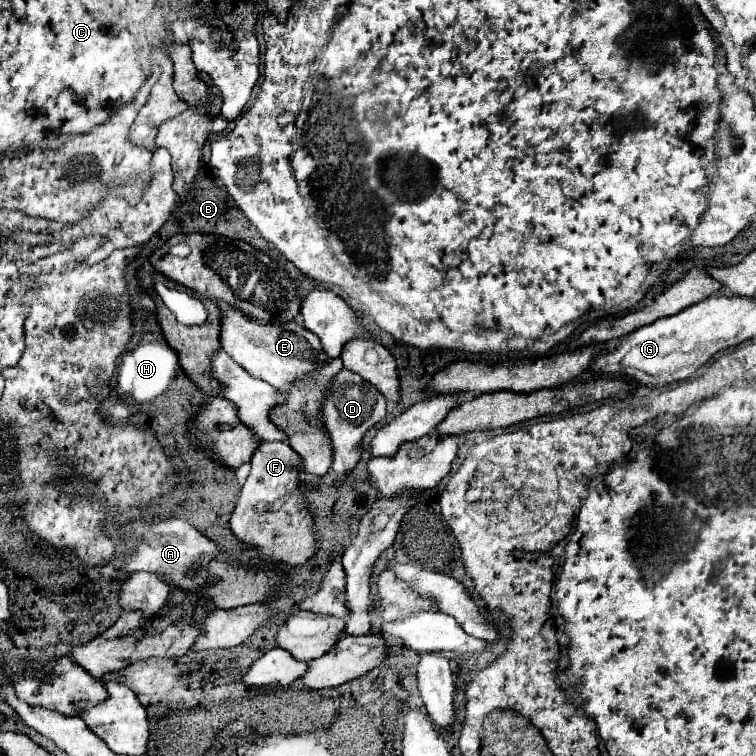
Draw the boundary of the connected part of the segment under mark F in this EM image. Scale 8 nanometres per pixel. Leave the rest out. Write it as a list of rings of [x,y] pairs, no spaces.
[[[261,443],[259,451],[251,459],[251,475],[243,485],[237,507],[231,517],[231,529],[235,537],[255,545],[265,557],[265,561],[275,561],[281,567],[303,565],[317,553],[319,547],[313,529],[313,517],[309,515],[307,505],[289,505],[289,519],[267,519],[271,515],[271,507],[281,497],[301,489],[301,471],[297,469],[299,463],[301,457],[287,443]]]

